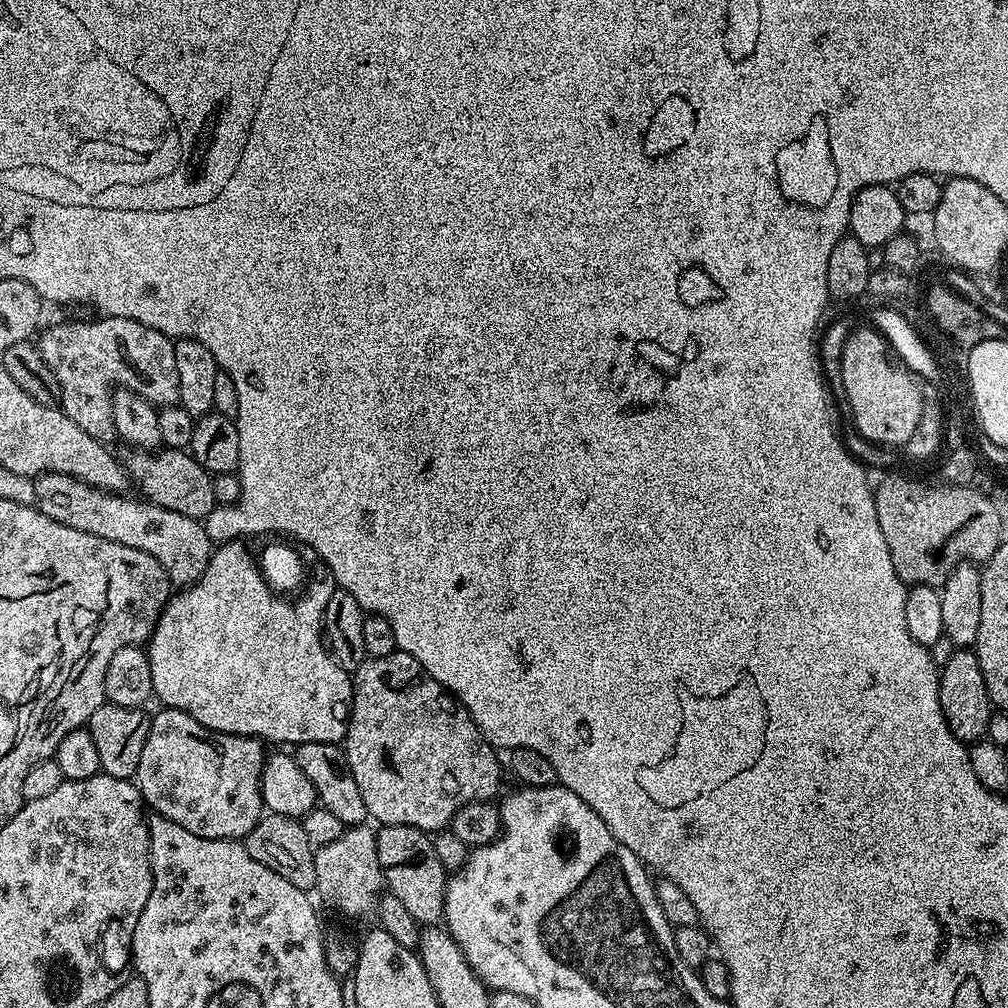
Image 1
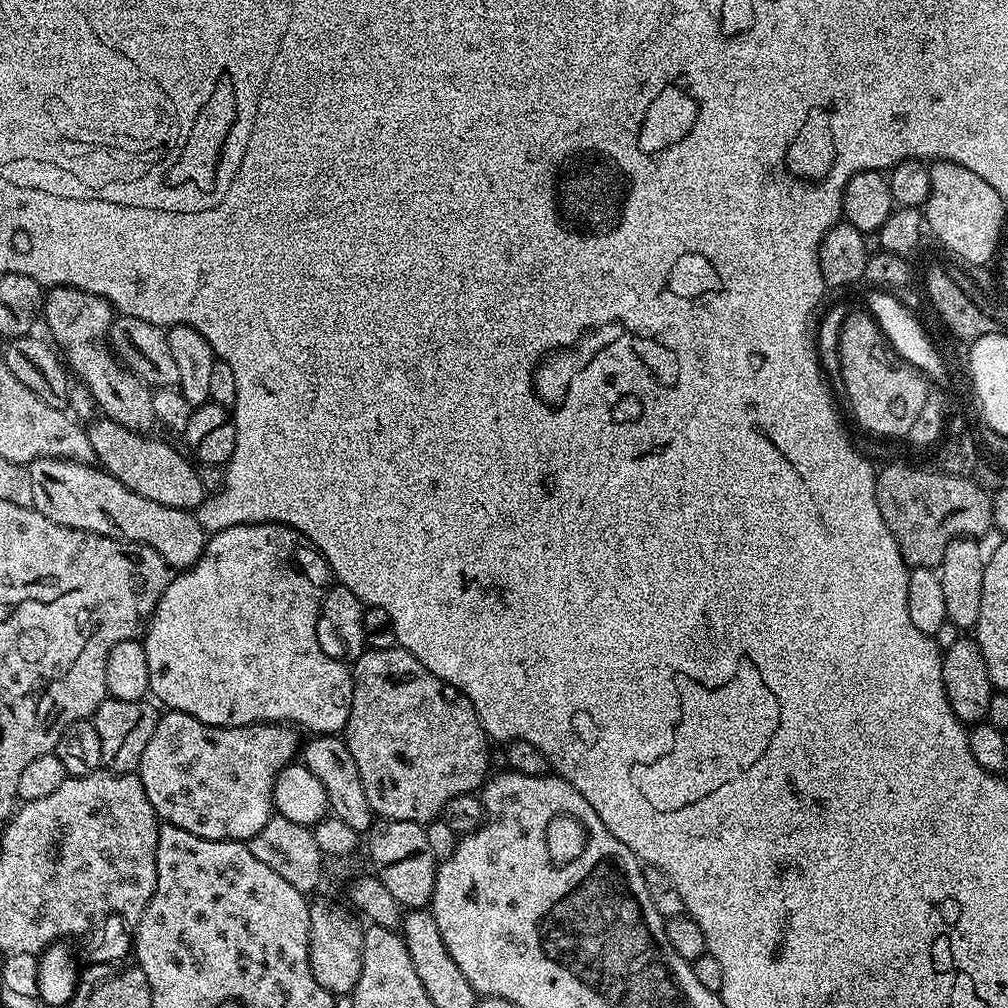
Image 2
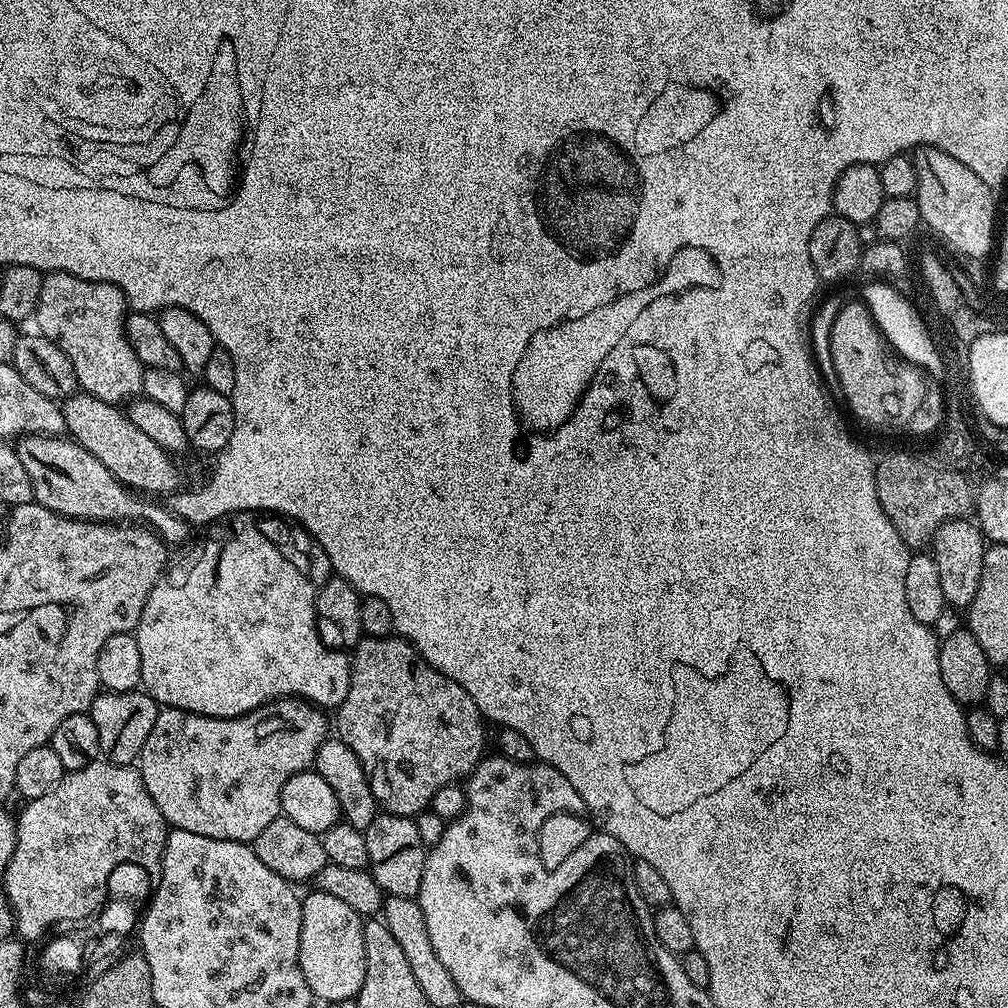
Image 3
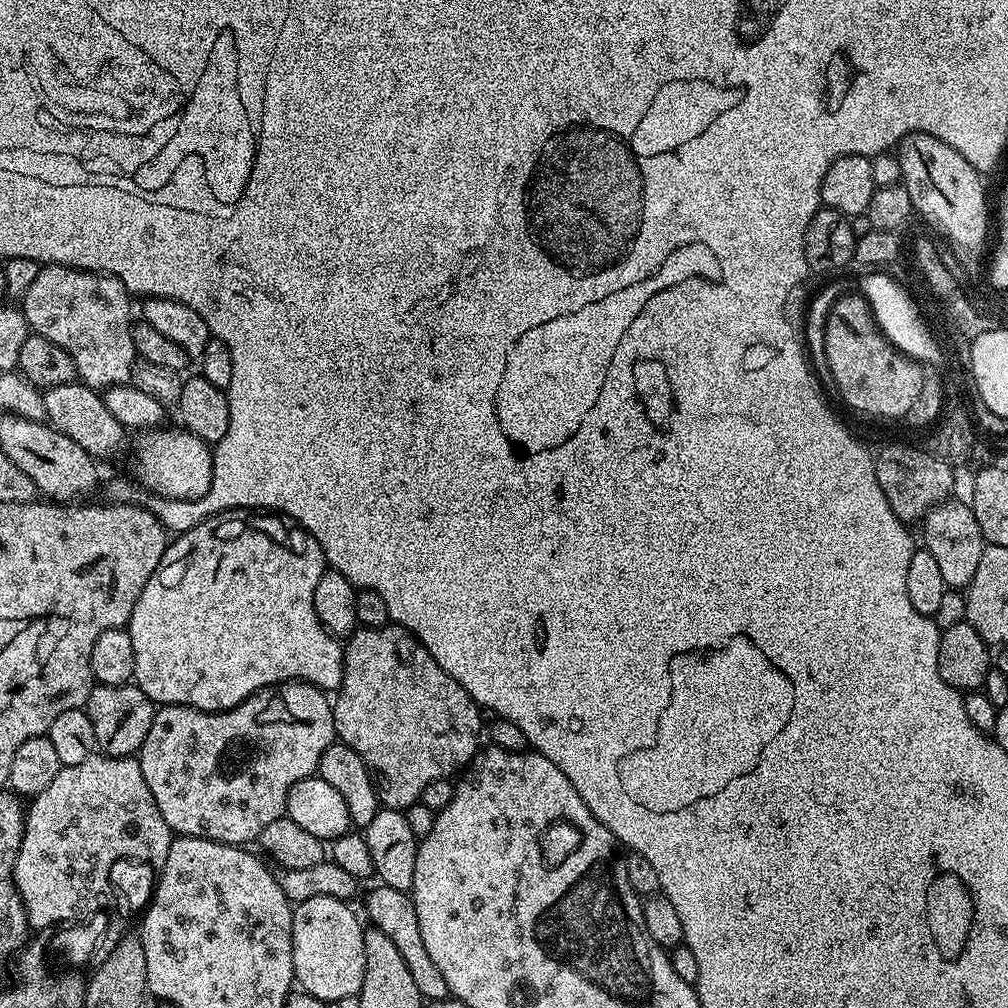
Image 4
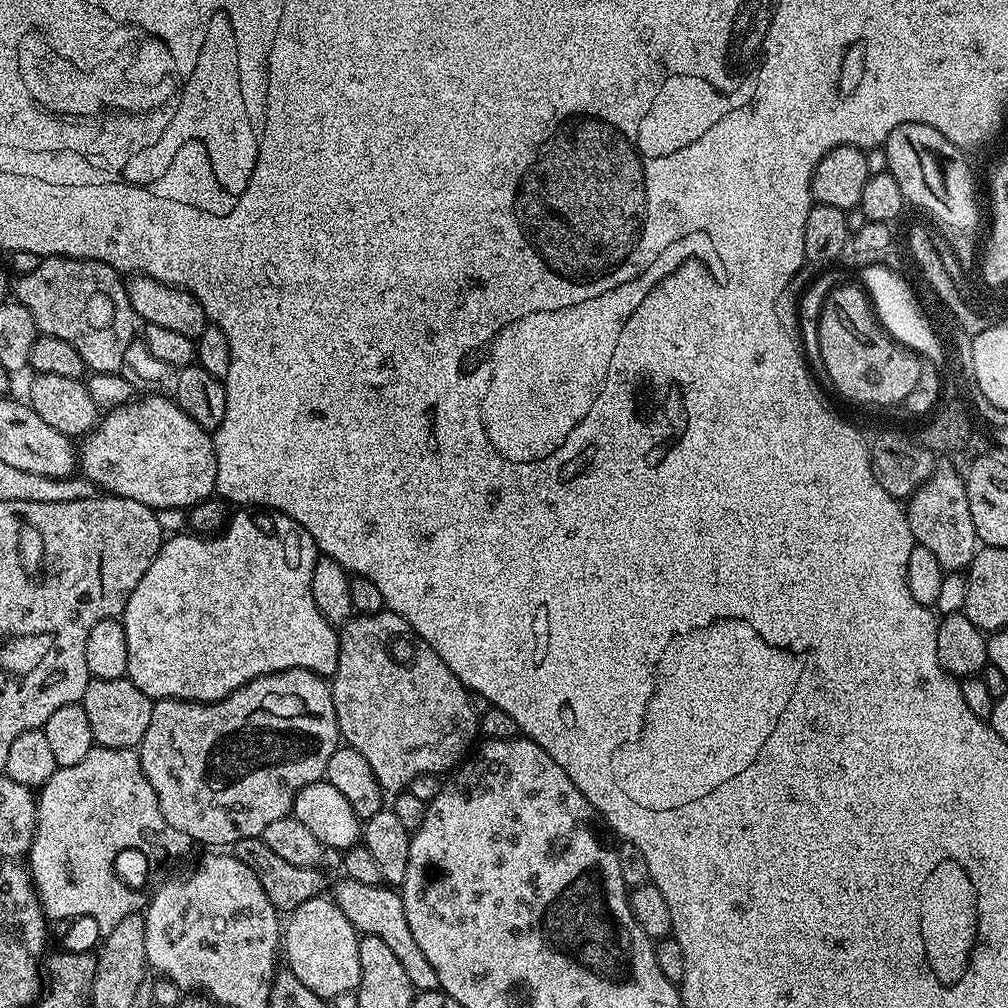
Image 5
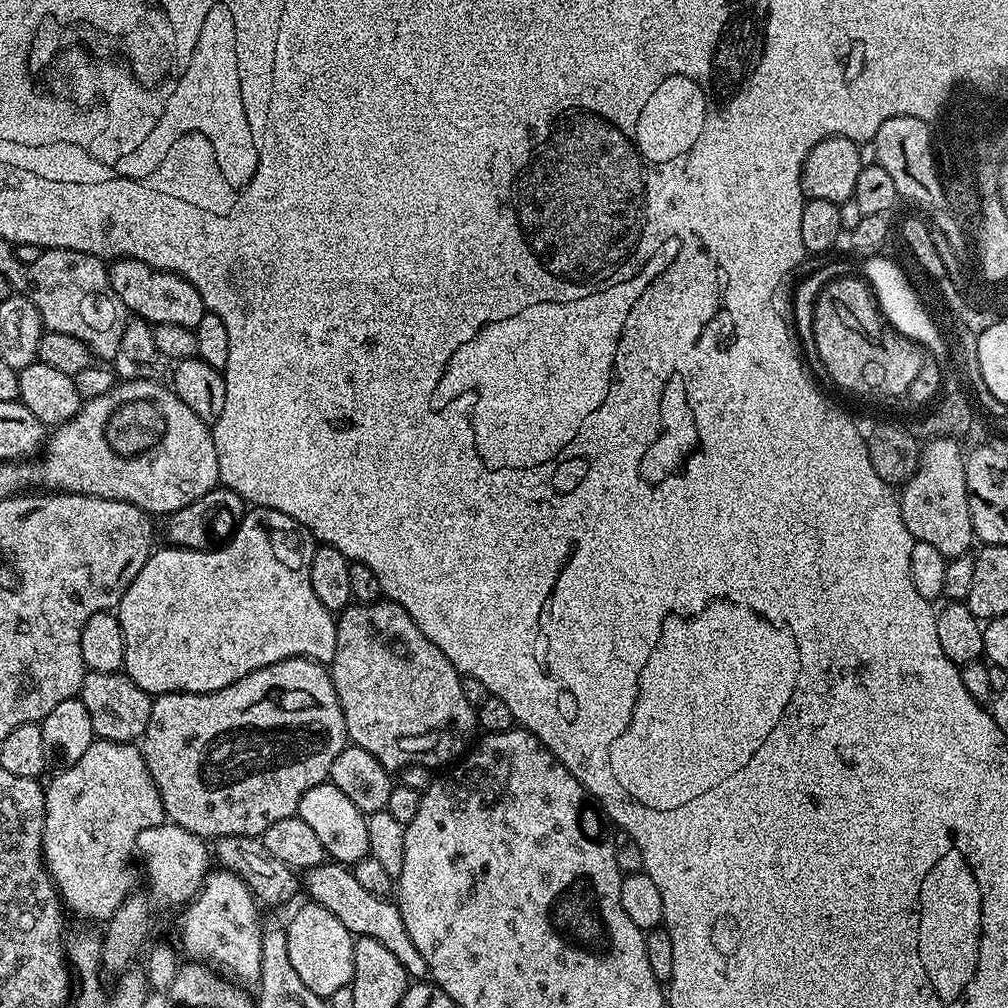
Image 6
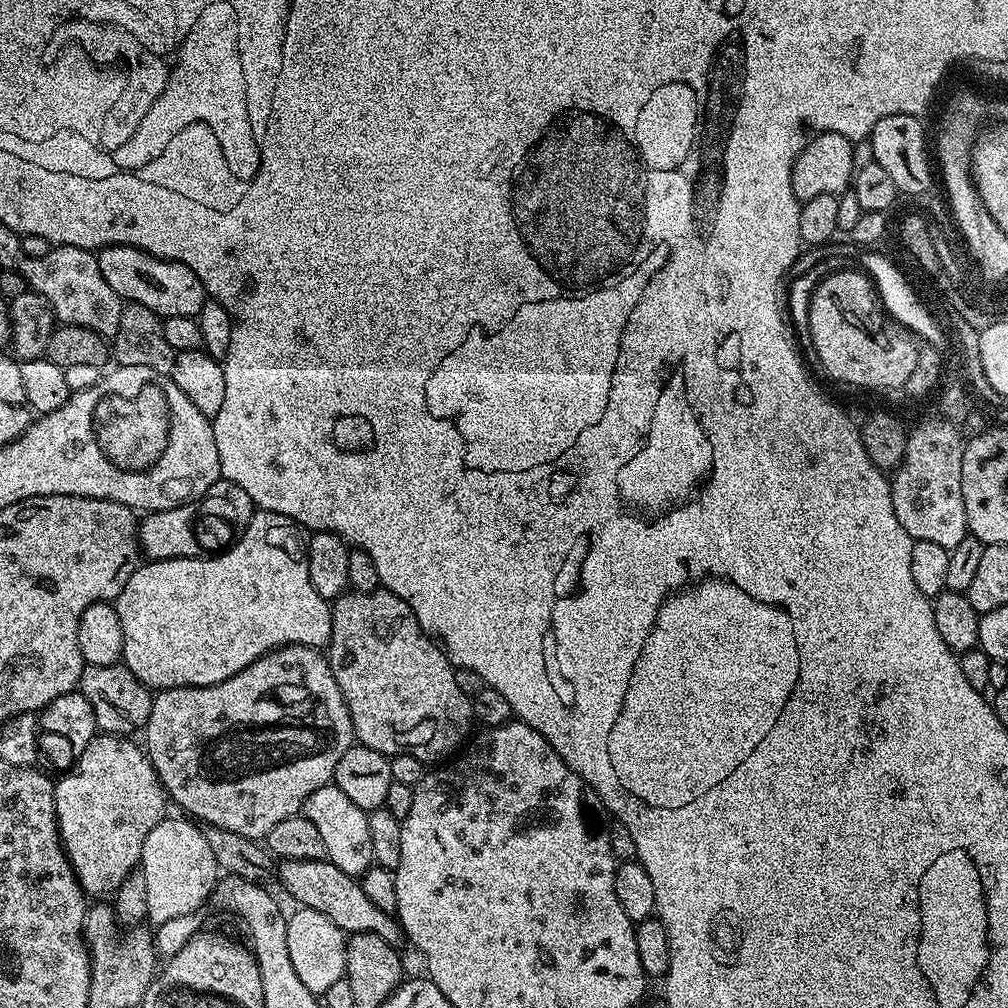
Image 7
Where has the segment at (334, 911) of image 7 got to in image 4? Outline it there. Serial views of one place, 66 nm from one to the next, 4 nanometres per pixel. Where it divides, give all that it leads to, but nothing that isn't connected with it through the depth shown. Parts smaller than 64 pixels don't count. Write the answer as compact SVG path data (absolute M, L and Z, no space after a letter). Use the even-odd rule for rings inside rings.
M376 886L376 889L364 900L364 908L368 911L371 927L382 930L382 934L390 934L390 942L398 949L398 954L410 966L410 975L414 977L414 986L418 986L418 994L425 1001L447 1000L450 993L446 986L446 978L438 971L430 959L430 953L422 942L422 930L418 930L418 914L414 914L414 902L411 895L393 888Z

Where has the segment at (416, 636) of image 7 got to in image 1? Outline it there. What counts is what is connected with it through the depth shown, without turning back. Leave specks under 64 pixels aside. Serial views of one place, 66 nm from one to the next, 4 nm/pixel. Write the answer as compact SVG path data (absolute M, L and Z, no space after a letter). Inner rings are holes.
M399 650L386 654L386 658L374 658L373 656L369 656L364 659L358 667L356 667L356 671L352 676L352 712L348 715L348 733L344 735L342 747L344 753L346 754L346 758L350 762L350 774L354 774L354 782L358 782L358 790L362 793L362 798L366 802L368 815L373 821L376 819L378 822L377 825L380 826L385 824L397 824L398 826L414 826L418 830L422 830L423 832L427 832L429 834L442 832L445 831L449 825L451 825L452 819L459 814L460 809L467 806L471 800L483 800L485 802L491 801L493 799L492 795L494 795L500 788L500 768L502 772L502 760L499 760L499 758L496 757L499 756L497 749L493 748L492 745L480 735L478 726L474 721L472 721L470 714L463 708L463 706L456 701L455 696L445 690L444 687L442 687L434 678L430 678L430 674L426 674L426 670L415 660L415 658L413 658L410 654L406 654L405 652L401 652Z

